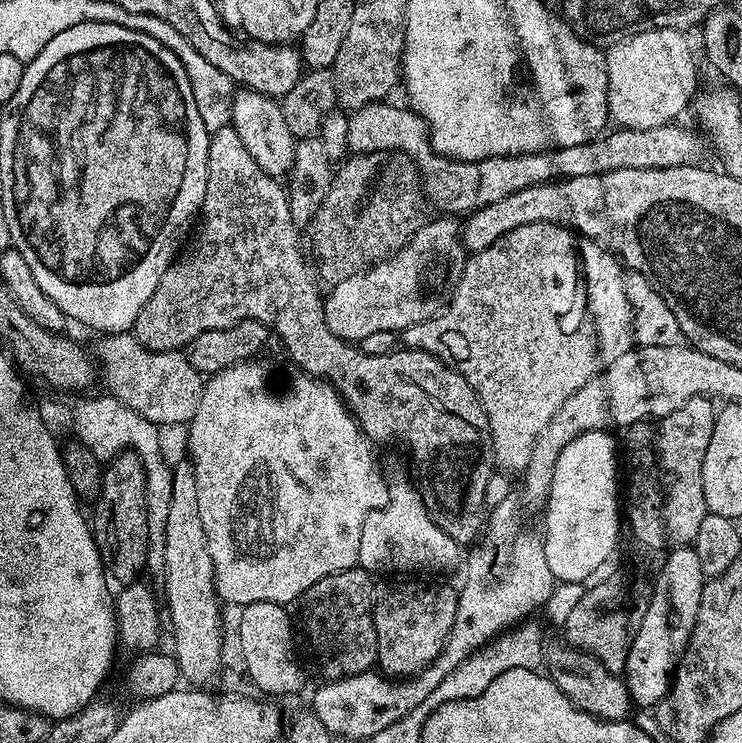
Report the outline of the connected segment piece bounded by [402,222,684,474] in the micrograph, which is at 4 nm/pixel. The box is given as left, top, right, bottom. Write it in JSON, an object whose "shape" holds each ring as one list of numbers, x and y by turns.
{"shape":[[534,222,530,226,518,226,518,230,510,230,510,234,500,236,498,242,486,246,486,250,473,252,465,259,464,272,460,276,460,281,439,316,405,328,402,333,403,343,409,348,418,348,422,352,429,352,436,356,444,364,451,364,458,374,466,378,466,382,476,392,476,396,482,402,486,410,486,418,490,426,492,435,492,454,494,464,501,473,516,474,523,473,524,467,530,460,530,450,534,446,536,436,542,434,542,430,554,418,558,406,570,394,574,394,590,378,594,378,598,373,610,366,614,358,626,354,634,347,646,346,674,346,684,340,682,330,666,302,661,298,660,293,653,288,652,283,642,274,632,271,625,266,607,248,601,246,595,239,581,238,572,228,563,224,551,224,550,222]]}

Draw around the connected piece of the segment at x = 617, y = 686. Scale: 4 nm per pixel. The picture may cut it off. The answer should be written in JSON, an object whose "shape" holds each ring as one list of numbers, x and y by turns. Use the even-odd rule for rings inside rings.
{"shape":[[561,646,557,652,549,651,546,656,547,675,570,698,575,708,580,708,596,720,628,720,628,711,634,708,632,698,628,694,628,685,617,673,606,670,602,662,598,662,590,654,580,652,577,648]]}

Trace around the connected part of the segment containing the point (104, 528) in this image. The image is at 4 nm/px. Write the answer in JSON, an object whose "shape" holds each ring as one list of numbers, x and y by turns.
{"shape":[[125,450,107,461,104,485,93,508,96,509,90,512,90,527,107,575,120,586,137,583,140,571,148,568,146,474,137,452]]}

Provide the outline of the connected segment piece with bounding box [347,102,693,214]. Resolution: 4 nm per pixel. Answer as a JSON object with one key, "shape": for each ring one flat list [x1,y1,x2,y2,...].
{"shape":[[375,102,365,104,361,108,353,111,348,119,348,145,353,153,363,154,366,152,405,152,411,158,413,166,418,170,419,179,422,181,422,192,426,197,427,203,432,204,437,208,437,213,440,214,460,214,456,212,464,212,463,214,471,214,477,212,480,208,490,206,490,202,498,202,502,198,510,198,510,194,518,194,518,190,526,190,535,184,546,184,561,178,569,176,589,176,590,174,602,174,610,170,622,170,629,168,630,170,646,170,647,168,669,168,670,166,678,166,679,164,687,164,693,159,692,157,692,136,684,128,679,128,679,123,673,122,671,124,663,124,662,126,654,126,650,130,634,130,633,128,617,127,616,132,609,131,607,134,601,134,596,139,591,140,589,144,579,144,578,146,566,146,565,148,554,148,547,152,524,152,521,156,491,156,485,160,450,160,447,155,441,154,433,149,432,137,428,135,428,124,418,113,409,110,407,107,395,108,389,102]]}

